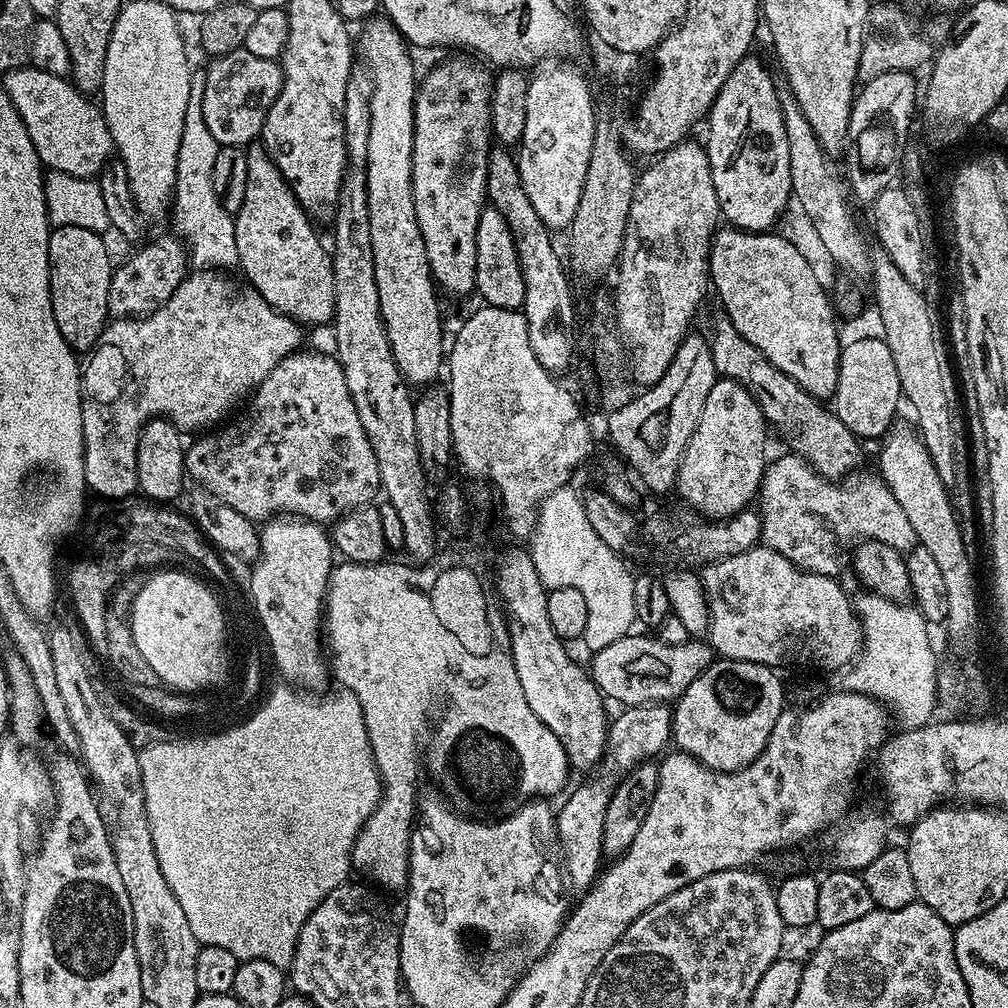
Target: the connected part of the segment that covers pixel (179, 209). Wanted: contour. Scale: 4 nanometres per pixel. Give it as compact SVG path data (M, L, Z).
M193 71L190 98L186 100L186 118L182 118L182 142L178 145L176 185L170 205L175 235L190 249L190 264L196 270L232 270L238 265L238 245L234 243L233 213L218 202L214 194L214 161L221 144L206 126L202 114L202 94L206 94L206 71Z

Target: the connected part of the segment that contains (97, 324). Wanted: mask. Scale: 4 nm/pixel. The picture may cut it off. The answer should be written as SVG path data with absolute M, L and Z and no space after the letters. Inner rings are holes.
M62 226L48 233L48 265L50 266L50 298L54 322L62 330L62 338L77 354L91 353L100 335L110 323L108 299L114 263L108 257L105 237L85 227Z

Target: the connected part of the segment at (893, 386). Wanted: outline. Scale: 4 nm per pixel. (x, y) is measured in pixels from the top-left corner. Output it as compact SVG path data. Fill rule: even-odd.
M879 335L860 336L843 345L838 362L838 386L830 398L830 407L836 417L861 441L879 441L888 435L897 423L896 411L902 408L902 393L898 366L894 366L894 354Z

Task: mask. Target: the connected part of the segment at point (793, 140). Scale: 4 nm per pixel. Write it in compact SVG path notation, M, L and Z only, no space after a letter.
M787 86L779 89L782 118L786 126L786 134L790 142L790 182L792 194L803 209L810 214L811 221L819 231L822 243L829 251L830 258L841 269L844 268L852 276L867 277L872 271L869 245L864 245L856 224L852 221L852 212L848 209L846 199L846 184L842 179L842 172L832 165L833 157L818 142L818 134L814 134L806 114L802 114L802 106L794 98L794 94Z

